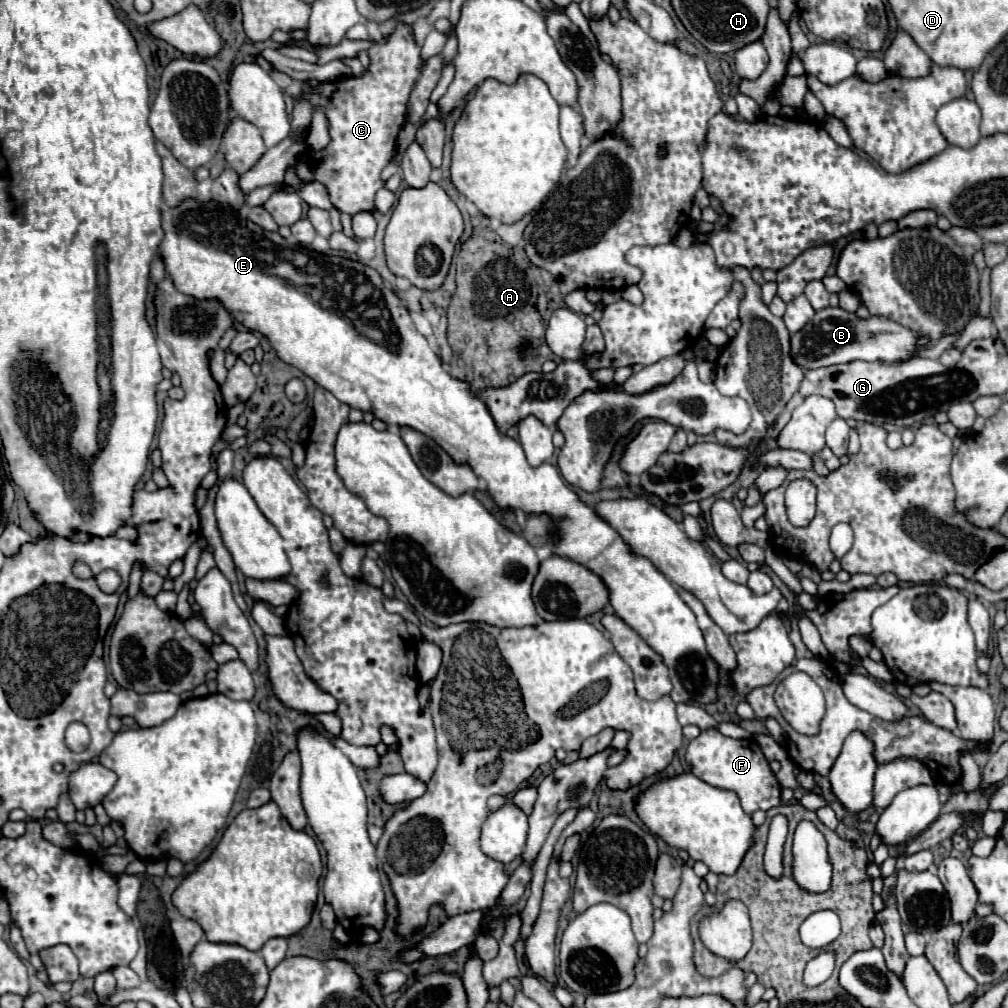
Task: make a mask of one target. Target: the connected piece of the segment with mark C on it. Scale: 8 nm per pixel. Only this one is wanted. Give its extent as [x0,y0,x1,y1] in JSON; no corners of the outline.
[298,24,422,214]

